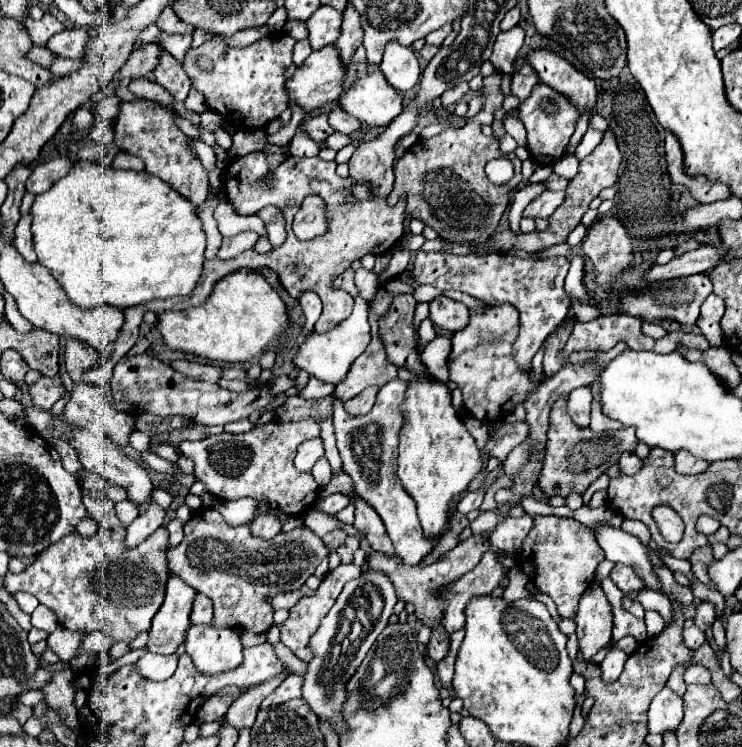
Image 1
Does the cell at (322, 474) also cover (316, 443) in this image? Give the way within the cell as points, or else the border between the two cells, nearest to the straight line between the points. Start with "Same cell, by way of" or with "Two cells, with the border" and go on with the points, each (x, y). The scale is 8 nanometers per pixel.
Two cells, with the border (311, 471), (313, 469), (313, 466), (317, 463), (317, 460), (319, 460), (319, 458), (322, 458), (324, 455)

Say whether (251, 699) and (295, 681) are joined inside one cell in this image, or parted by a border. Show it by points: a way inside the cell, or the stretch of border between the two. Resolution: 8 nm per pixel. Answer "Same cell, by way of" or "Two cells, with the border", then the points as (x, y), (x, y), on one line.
Two cells, with the border (260, 709), (261, 702), (263, 702), (263, 700), (265, 700), (265, 698), (269, 696), (269, 694), (272, 694), (292, 674)

